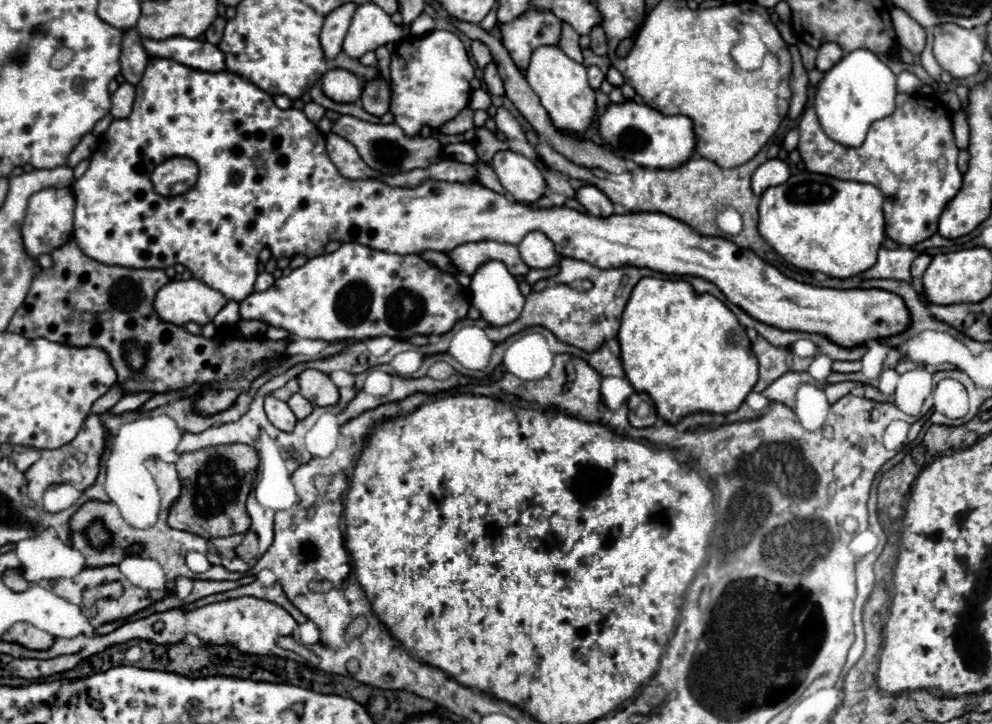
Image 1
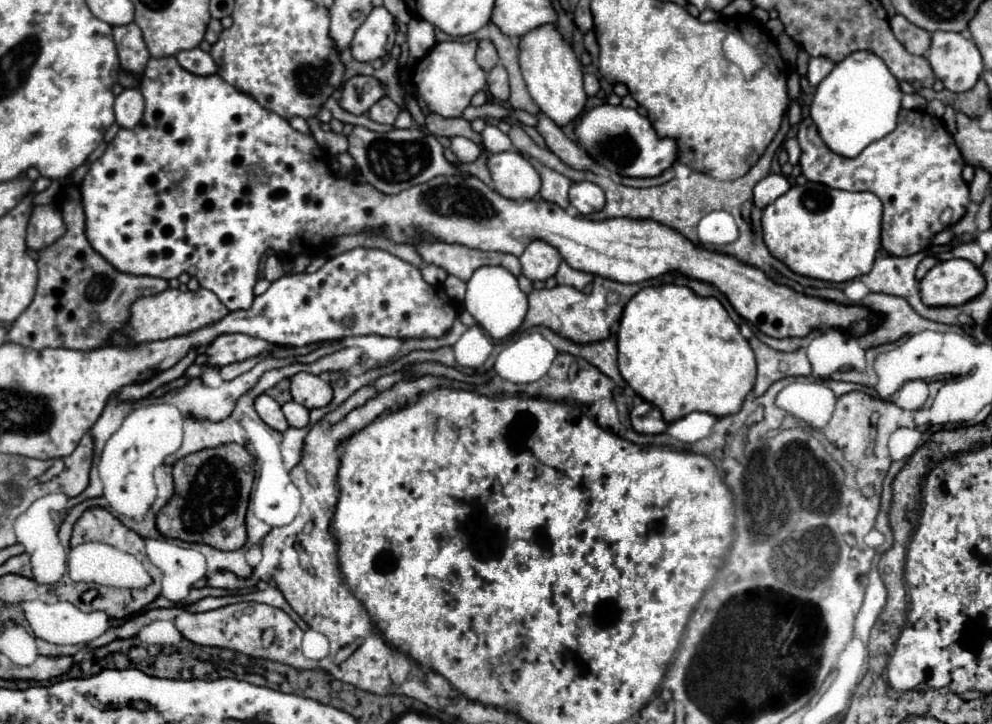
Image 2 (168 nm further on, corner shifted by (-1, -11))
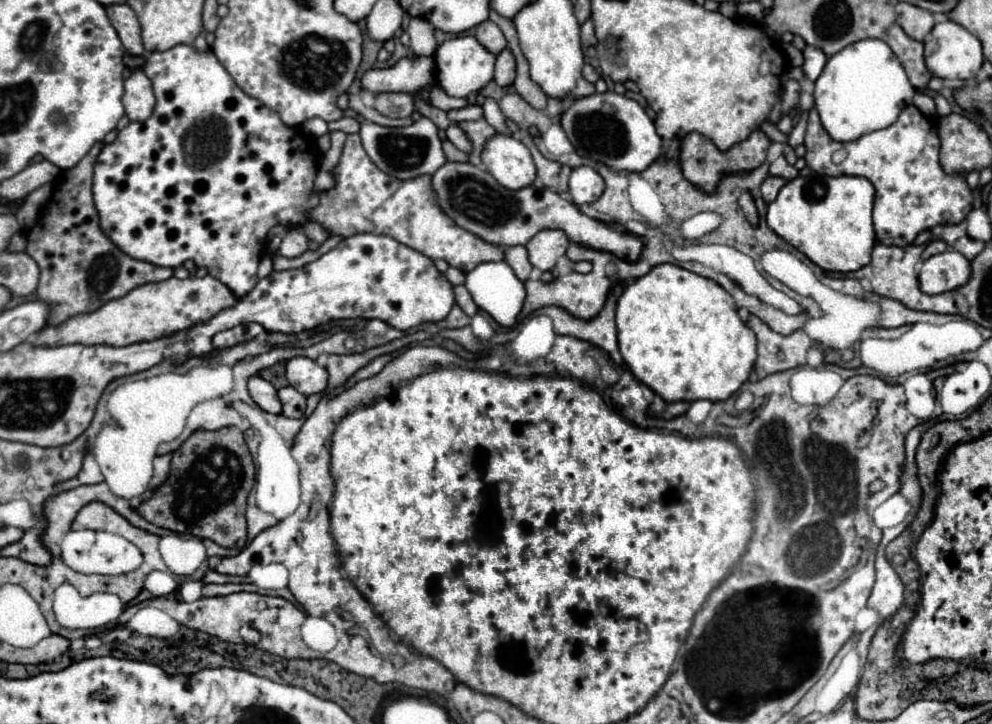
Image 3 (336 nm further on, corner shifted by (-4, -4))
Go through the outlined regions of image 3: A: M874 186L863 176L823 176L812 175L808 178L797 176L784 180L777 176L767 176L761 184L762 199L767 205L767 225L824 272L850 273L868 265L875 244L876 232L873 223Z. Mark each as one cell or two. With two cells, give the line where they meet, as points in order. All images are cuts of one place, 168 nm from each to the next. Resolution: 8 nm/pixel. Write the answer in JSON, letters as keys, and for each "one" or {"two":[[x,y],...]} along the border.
{"A":{"two":[[787,181],[779,189],[773,200],[766,204]]}}

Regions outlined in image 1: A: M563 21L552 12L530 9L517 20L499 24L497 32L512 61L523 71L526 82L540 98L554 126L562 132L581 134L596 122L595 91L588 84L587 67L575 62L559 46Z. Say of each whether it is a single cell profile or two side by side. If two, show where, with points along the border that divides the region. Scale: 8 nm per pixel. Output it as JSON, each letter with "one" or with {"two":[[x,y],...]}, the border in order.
{"A":{"two":[[558,45],[545,44],[536,47],[531,52],[525,71]]}}

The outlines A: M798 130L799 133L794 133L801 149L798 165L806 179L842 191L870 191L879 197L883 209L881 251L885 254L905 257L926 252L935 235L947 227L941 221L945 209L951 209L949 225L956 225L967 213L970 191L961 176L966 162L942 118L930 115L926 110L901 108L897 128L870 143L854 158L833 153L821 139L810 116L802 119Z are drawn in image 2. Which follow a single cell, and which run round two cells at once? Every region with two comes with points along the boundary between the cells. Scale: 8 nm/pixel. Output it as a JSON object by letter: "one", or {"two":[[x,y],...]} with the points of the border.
{"A":"one"}

